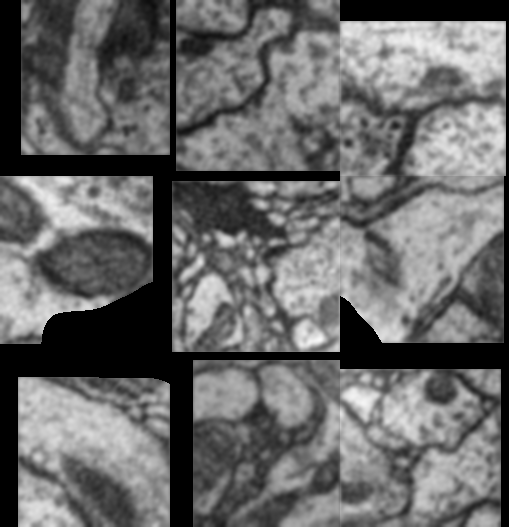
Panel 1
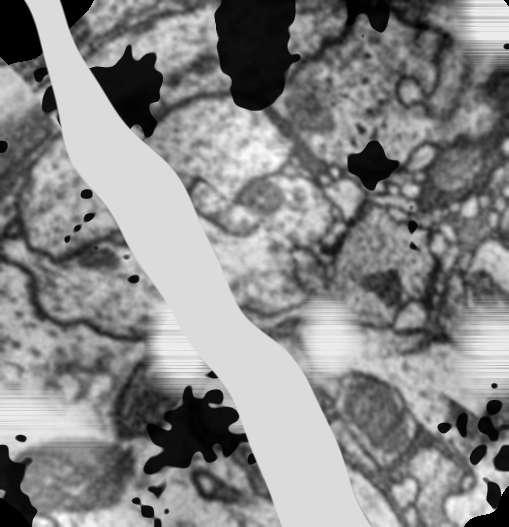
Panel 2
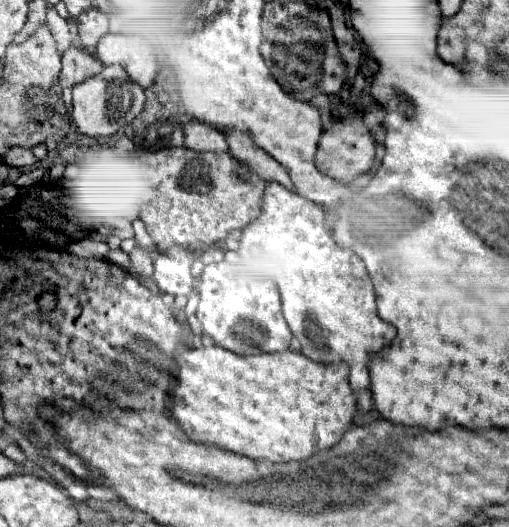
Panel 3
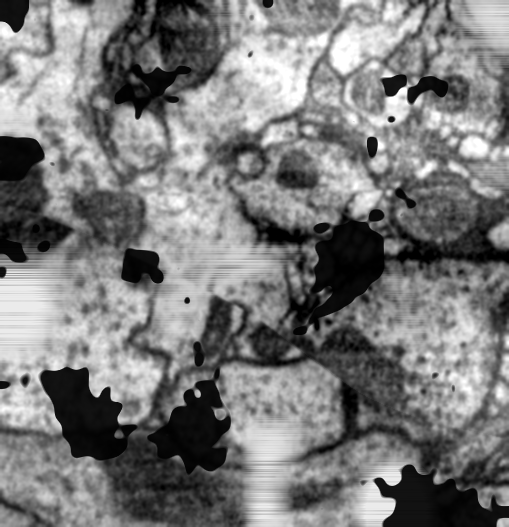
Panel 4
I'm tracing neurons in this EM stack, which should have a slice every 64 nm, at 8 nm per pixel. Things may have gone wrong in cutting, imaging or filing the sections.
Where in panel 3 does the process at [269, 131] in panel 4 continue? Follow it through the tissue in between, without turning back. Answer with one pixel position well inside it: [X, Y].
[197, 138]

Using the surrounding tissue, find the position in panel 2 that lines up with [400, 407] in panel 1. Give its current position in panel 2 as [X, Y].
[311, 204]

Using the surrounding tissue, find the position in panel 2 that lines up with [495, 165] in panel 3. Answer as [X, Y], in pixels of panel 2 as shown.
[116, 501]

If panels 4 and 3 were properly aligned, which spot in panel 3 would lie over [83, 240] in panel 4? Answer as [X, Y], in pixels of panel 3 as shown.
[444, 232]

